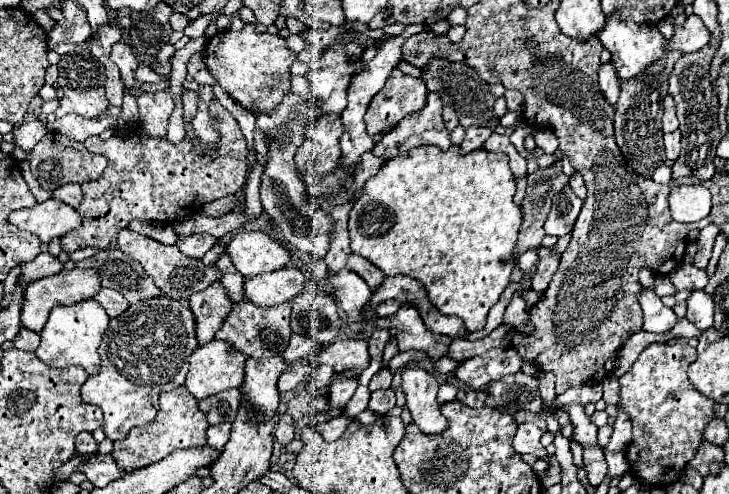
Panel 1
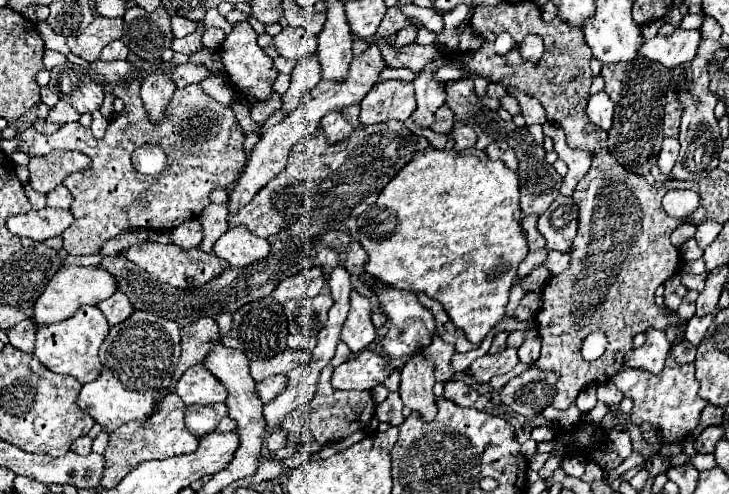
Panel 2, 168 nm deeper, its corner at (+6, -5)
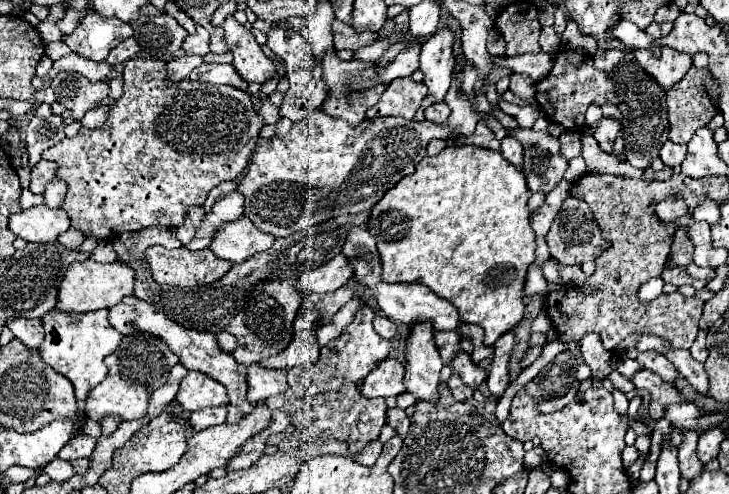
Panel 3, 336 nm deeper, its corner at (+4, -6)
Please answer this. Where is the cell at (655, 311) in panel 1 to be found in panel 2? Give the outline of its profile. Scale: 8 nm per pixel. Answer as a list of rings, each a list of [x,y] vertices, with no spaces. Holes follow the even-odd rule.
[[[648,328],[646,342],[636,352],[630,352],[626,356],[626,364],[632,368],[644,368],[652,374],[658,374],[664,368],[666,356],[670,352],[670,342],[666,340],[666,334],[656,328]]]

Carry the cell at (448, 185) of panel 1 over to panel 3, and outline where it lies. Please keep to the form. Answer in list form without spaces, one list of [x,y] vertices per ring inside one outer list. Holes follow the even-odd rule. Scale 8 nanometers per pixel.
[[[460,145],[460,147],[446,147],[444,151],[440,151],[434,157],[424,157],[418,163],[416,173],[412,173],[410,177],[404,177],[398,185],[394,185],[372,209],[370,233],[376,237],[376,245],[380,251],[382,279],[388,283],[422,283],[422,285],[426,285],[436,295],[448,299],[460,311],[460,317],[464,323],[476,323],[486,331],[484,345],[494,345],[498,341],[498,337],[512,331],[520,323],[522,313],[524,313],[526,271],[536,261],[536,253],[534,253],[536,251],[536,235],[534,235],[530,221],[528,221],[528,207],[526,207],[528,199],[530,199],[530,191],[528,191],[524,173],[518,167],[514,167],[512,163],[508,163],[498,151],[490,151],[490,149],[476,147],[476,145]]]

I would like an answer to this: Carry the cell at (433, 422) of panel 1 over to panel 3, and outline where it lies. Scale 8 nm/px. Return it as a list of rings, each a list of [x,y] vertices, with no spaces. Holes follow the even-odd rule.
[[[430,321],[418,323],[406,337],[406,375],[404,385],[416,399],[438,401],[440,369],[444,367],[434,343],[434,327]]]

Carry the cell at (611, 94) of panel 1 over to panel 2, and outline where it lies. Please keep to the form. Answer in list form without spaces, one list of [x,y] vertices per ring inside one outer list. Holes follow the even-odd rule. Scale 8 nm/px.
[[[604,90],[590,96],[590,102],[588,102],[586,112],[588,112],[588,118],[590,118],[596,126],[600,126],[600,128],[604,128],[604,130],[608,130],[608,128],[612,126],[614,104],[612,104],[612,100],[608,98],[608,94],[606,94]]]

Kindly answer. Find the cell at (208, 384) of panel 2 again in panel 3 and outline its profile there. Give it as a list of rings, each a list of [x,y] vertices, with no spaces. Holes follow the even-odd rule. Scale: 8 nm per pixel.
[[[188,371],[188,375],[180,383],[180,391],[176,393],[176,401],[186,411],[200,411],[206,407],[228,405],[228,393],[212,377],[198,373],[198,371]]]

